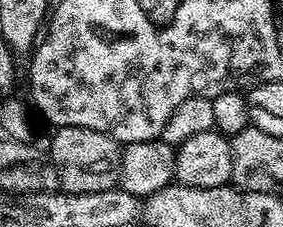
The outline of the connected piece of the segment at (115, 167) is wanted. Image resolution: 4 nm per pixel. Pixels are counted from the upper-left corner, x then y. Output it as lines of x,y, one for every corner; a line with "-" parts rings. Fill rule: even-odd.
60,127
54,133
57,134
50,139
47,152
64,192
94,193
118,188
121,179
121,142
87,127

